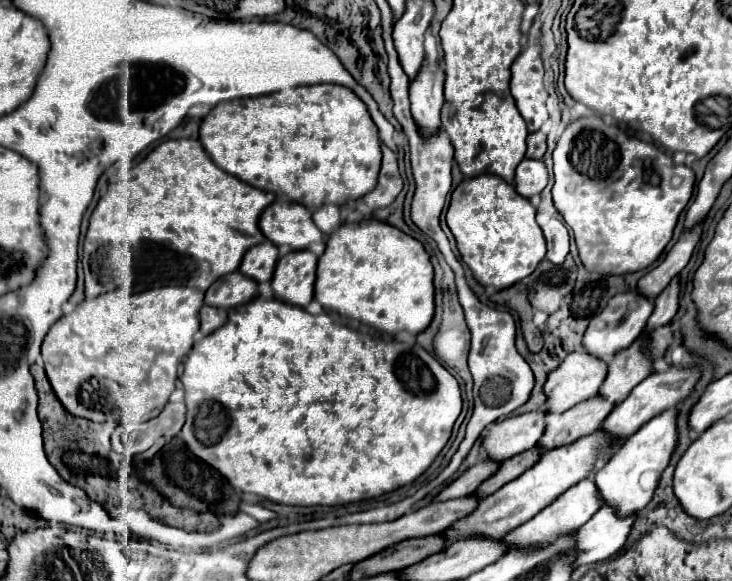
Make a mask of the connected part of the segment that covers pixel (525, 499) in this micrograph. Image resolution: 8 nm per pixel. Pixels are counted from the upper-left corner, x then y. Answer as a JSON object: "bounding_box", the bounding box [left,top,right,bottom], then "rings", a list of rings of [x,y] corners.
{"bounding_box":[445,430,623,542],"rings":[[[597,430],[591,436],[579,438],[575,444],[555,448],[555,450],[543,454],[541,460],[533,468],[523,472],[523,476],[507,482],[503,488],[499,488],[499,492],[493,492],[491,496],[481,500],[479,508],[471,516],[451,524],[445,530],[445,536],[451,538],[451,542],[455,542],[461,538],[469,538],[473,534],[503,536],[505,532],[511,532],[513,528],[525,524],[537,512],[547,508],[547,504],[553,504],[567,488],[575,486],[577,482],[581,482],[585,478],[593,478],[595,472],[599,470],[599,464],[605,464],[607,460],[611,460],[613,450],[617,450],[621,446],[621,442],[623,442],[621,438],[615,438],[615,436],[607,434],[605,430]]]}

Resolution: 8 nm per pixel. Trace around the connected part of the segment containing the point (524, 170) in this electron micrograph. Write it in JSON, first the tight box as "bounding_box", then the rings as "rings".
{"bounding_box":[515,158,547,198],"rings":[[[525,158],[515,172],[515,190],[525,196],[531,198],[533,194],[539,194],[545,186],[547,186],[547,168],[541,160],[529,160]]]}

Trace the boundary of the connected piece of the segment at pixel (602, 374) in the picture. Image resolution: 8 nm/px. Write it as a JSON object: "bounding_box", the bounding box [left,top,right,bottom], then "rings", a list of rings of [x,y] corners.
{"bounding_box":[545,348,607,412],"rings":[[[583,348],[571,352],[559,368],[555,368],[547,382],[545,394],[549,398],[549,412],[565,412],[575,404],[595,396],[599,392],[599,384],[607,378],[607,364]]]}

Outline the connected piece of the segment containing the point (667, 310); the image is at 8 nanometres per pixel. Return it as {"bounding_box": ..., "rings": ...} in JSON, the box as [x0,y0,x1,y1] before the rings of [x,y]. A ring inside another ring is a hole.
{"bounding_box":[649,274,679,328],"rings":[[[679,274],[671,280],[671,284],[667,284],[667,288],[655,298],[655,310],[649,318],[649,326],[657,328],[661,324],[667,324],[679,310]]]}

